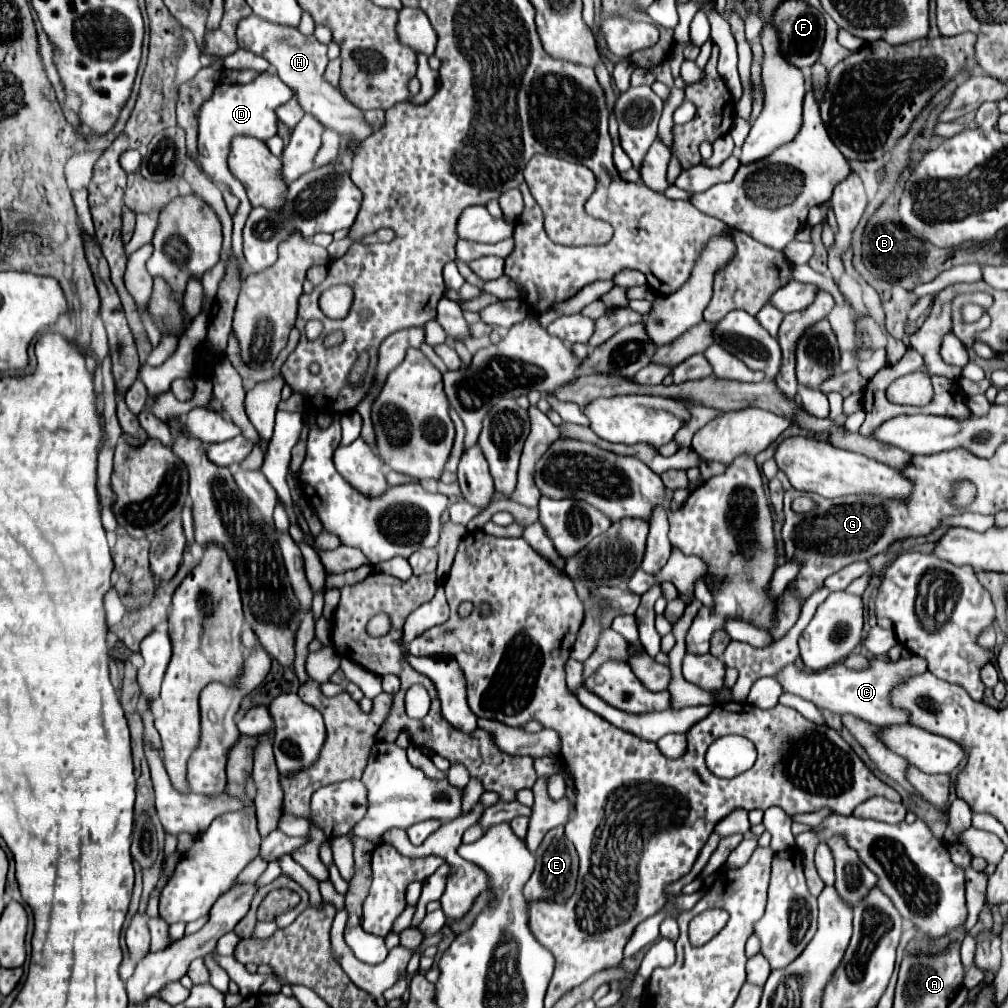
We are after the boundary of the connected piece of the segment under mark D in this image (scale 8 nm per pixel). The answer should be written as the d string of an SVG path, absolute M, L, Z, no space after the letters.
M272 71L260 75L256 81L248 83L248 85L218 85L212 99L206 101L200 109L200 129L198 129L198 165L200 169L218 185L226 187L234 197L238 197L240 205L237 212L232 216L232 250L238 259L242 280L245 280L246 272L245 259L242 250L242 229L246 219L252 209L247 198L246 190L242 187L242 183L234 177L234 173L228 167L228 153L230 153L230 145L232 139L238 135L246 135L246 137L254 137L258 141L268 141L270 137L276 135L276 115L274 109L284 105L286 101L290 101L292 97L292 89L288 89L288 85L284 85L280 81L280 77Z

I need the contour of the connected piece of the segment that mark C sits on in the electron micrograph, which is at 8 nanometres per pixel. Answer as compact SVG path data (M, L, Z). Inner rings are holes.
M912 655L908 661L902 663L890 663L882 657L872 659L870 669L866 671L843 671L843 664L838 663L820 673L810 673L810 671L798 671L794 665L784 667L776 679L780 681L782 689L786 693L804 697L818 705L818 709L828 709L838 715L854 715L860 717L872 725L904 725L910 721L910 713L906 709L894 707L890 701L892 689L900 685L904 679L922 675L926 671L926 661L922 657Z

